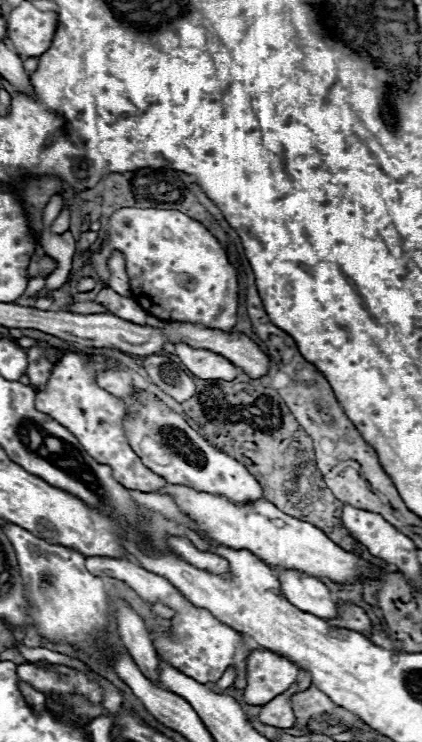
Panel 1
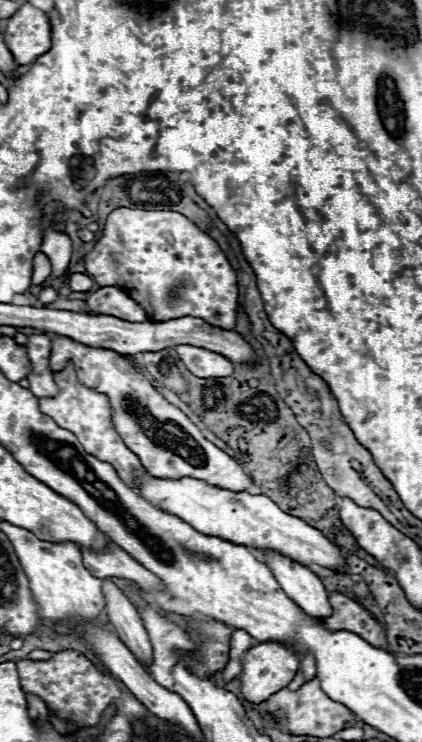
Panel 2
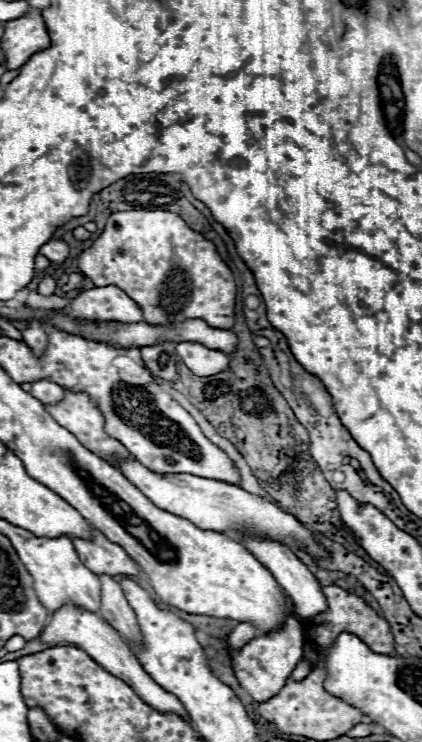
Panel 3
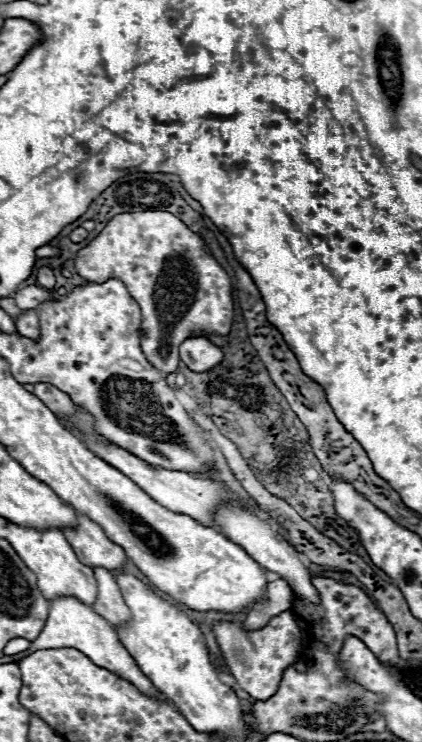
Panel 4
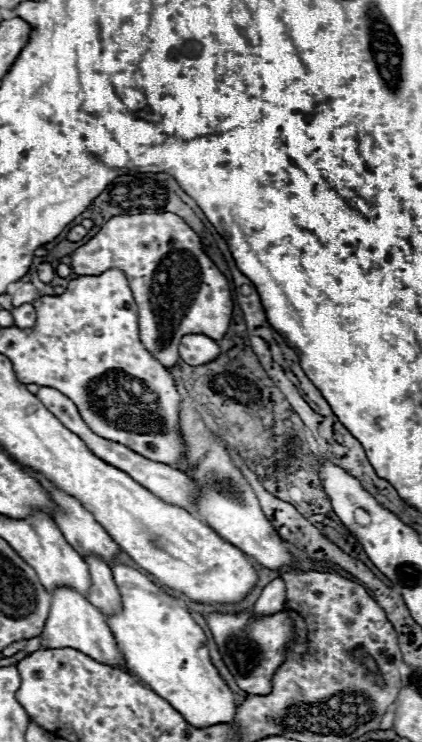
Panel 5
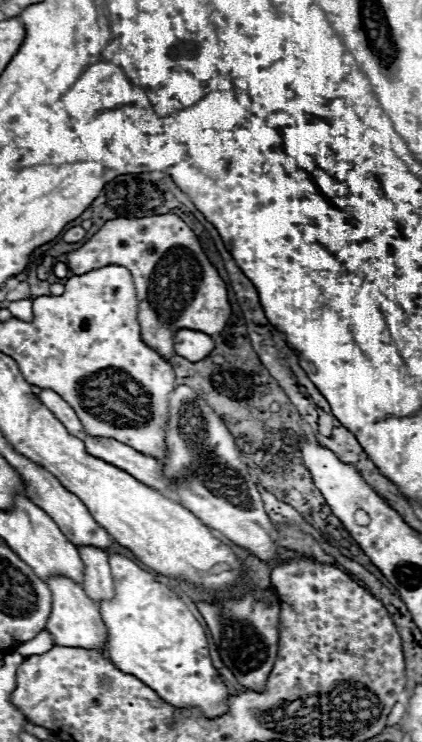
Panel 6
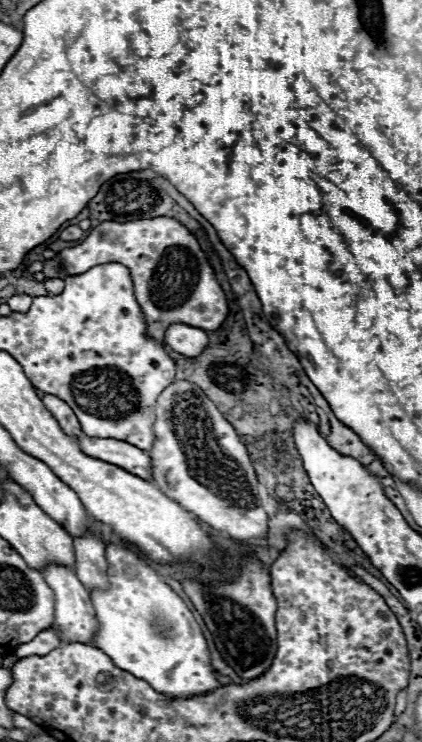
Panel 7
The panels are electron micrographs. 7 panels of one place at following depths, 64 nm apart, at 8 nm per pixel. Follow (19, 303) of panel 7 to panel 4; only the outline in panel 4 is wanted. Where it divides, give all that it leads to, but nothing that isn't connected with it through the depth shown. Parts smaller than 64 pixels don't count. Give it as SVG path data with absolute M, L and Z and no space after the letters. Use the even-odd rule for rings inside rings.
M24 310L18 320L16 320L16 328L22 336L30 338L30 340L38 340L40 336L40 328L38 328L38 314L36 310Z

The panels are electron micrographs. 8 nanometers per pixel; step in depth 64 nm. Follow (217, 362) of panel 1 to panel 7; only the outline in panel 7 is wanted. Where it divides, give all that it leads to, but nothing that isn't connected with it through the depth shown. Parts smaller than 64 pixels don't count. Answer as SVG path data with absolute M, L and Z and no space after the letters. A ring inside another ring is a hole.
M174 324L166 332L166 344L182 356L198 356L198 352L202 352L202 348L208 346L208 336L200 328Z

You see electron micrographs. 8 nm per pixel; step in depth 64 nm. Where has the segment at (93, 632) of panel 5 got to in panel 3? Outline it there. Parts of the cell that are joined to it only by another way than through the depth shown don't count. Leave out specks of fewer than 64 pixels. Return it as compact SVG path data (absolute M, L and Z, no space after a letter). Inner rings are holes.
M66 604L66 606L62 606L60 610L56 610L52 614L48 626L42 632L42 642L50 644L50 646L56 646L60 642L76 644L78 648L82 648L84 652L88 652L88 656L94 662L98 662L104 670L108 670L116 678L124 680L130 688L134 688L134 692L142 700L146 700L146 704L150 704L154 710L158 710L158 712L174 712L174 714L182 716L182 720L190 722L190 716L188 716L184 704L174 694L166 692L164 688L158 688L158 684L154 684L154 680L150 680L150 676L146 676L142 664L138 664L138 658L134 656L134 652L130 650L130 646L122 640L122 636L110 624L106 624L104 620L100 620L100 616L96 616L92 612L86 612L86 610L80 610L80 608L72 606L72 604Z

